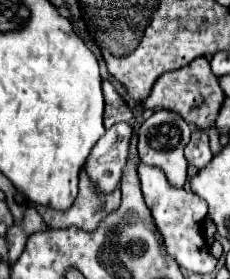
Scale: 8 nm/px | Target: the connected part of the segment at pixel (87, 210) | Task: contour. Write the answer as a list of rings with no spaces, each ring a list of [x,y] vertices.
[[[84,169],[80,173],[78,197],[76,197],[74,205],[64,213],[64,217],[56,217],[56,211],[50,207],[36,207],[36,209],[44,217],[44,221],[56,229],[76,227],[82,231],[94,231],[106,219],[102,215],[102,211],[98,211],[98,193],[94,191],[94,185],[90,183]]]

